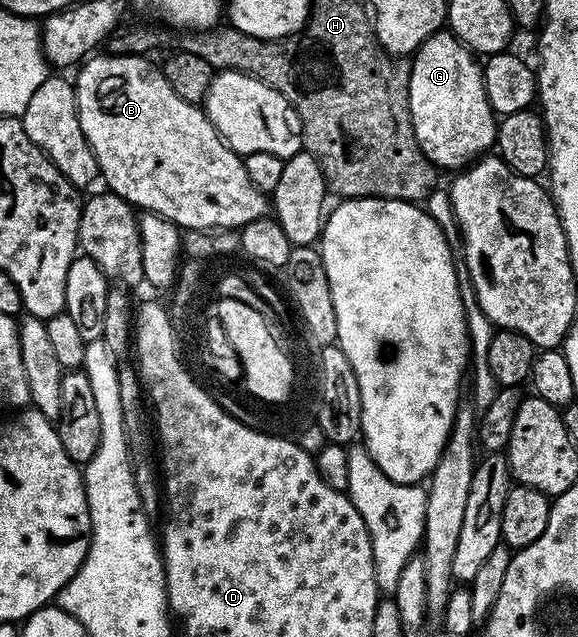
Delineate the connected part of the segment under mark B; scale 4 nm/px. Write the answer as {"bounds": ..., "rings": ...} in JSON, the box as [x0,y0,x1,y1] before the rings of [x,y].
{"bounds":[74,54,268,230],"rings":[[[95,54],[78,69],[79,77],[74,77],[81,130],[85,130],[85,138],[99,163],[102,183],[136,209],[164,216],[183,230],[241,230],[249,222],[268,215],[268,197],[249,182],[243,157],[223,141],[200,105],[177,98],[162,71],[149,61],[147,56]]]}

